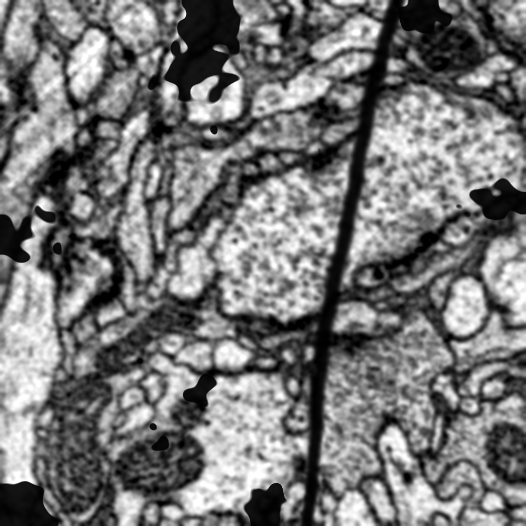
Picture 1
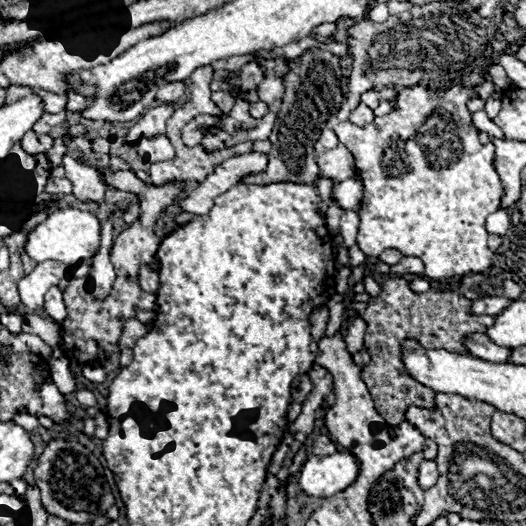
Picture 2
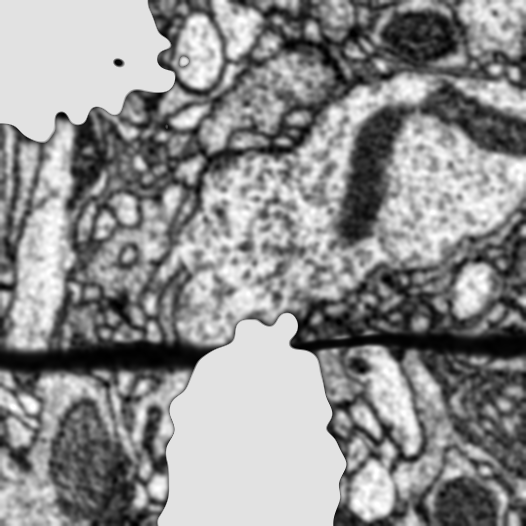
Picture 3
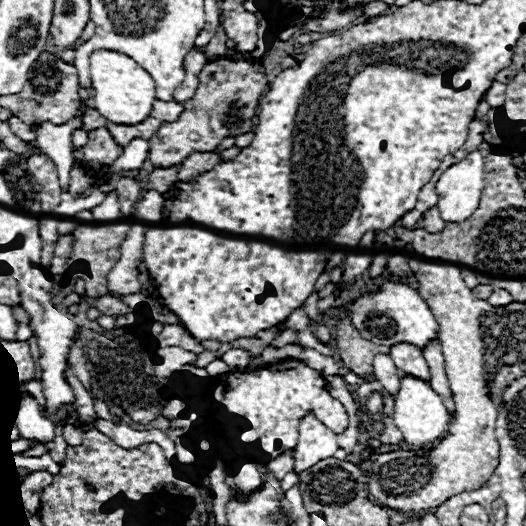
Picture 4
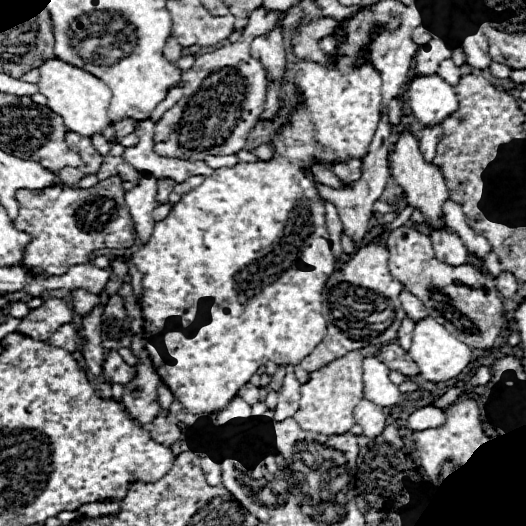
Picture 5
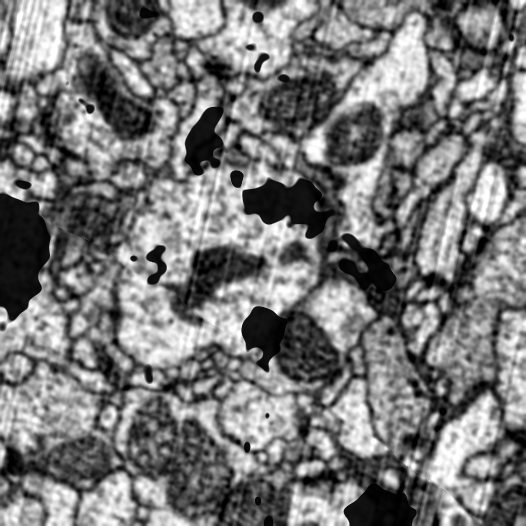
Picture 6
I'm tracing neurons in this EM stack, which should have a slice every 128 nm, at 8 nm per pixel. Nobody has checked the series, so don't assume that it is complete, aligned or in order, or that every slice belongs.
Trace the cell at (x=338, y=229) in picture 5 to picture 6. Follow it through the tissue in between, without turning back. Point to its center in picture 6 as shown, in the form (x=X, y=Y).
(x=354, y=141)

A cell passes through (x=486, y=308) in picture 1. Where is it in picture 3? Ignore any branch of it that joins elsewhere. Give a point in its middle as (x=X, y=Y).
(x=471, y=293)

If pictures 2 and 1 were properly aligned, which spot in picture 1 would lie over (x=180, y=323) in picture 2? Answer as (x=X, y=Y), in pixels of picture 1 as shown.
(x=326, y=175)

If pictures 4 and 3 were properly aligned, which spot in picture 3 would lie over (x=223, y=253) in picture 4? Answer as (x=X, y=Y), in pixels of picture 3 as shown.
(x=220, y=277)

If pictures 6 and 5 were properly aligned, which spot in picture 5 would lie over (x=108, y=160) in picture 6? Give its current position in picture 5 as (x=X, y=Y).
(x=88, y=265)

